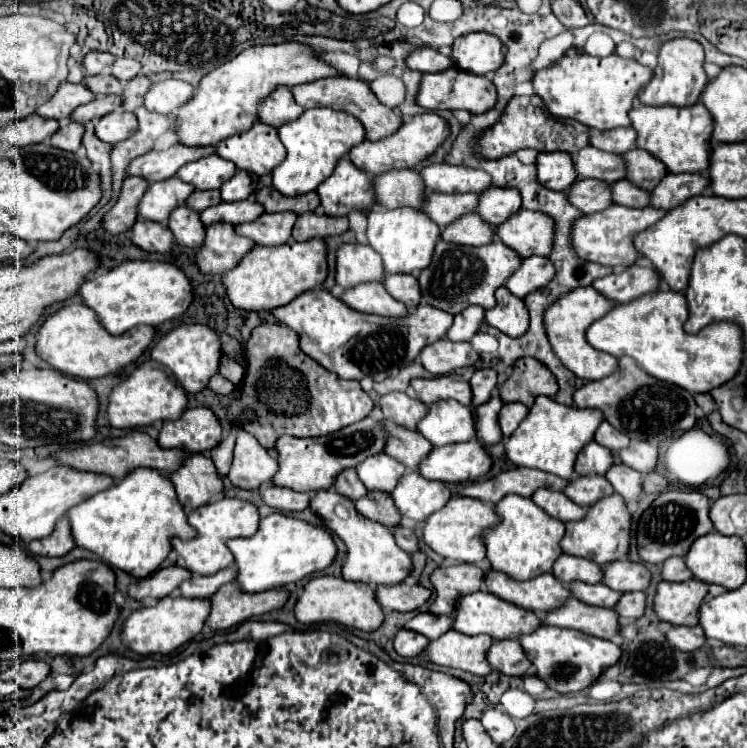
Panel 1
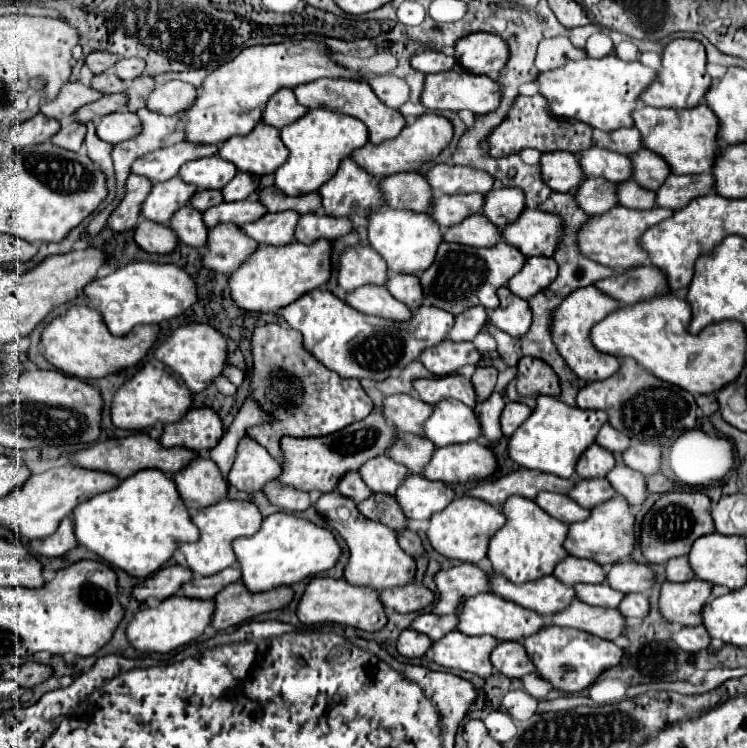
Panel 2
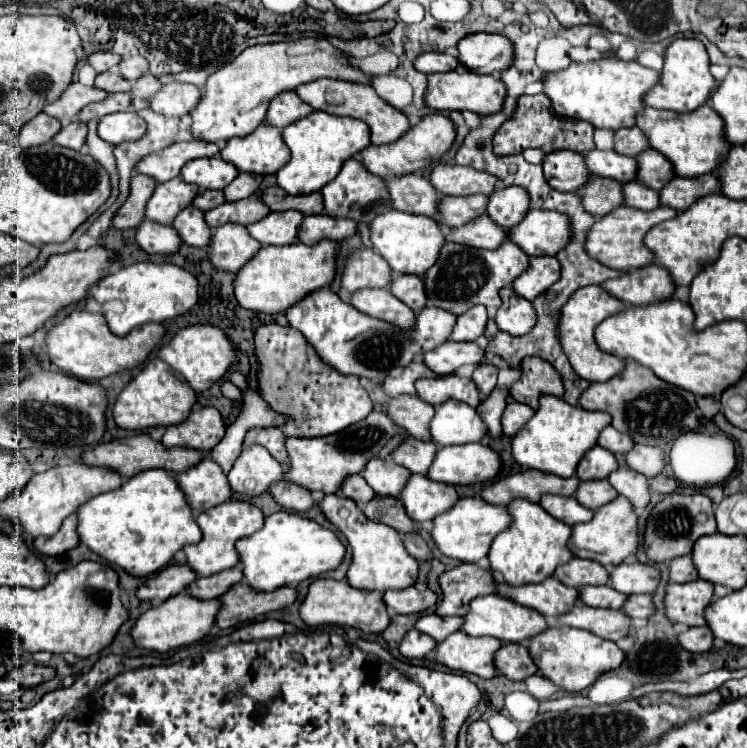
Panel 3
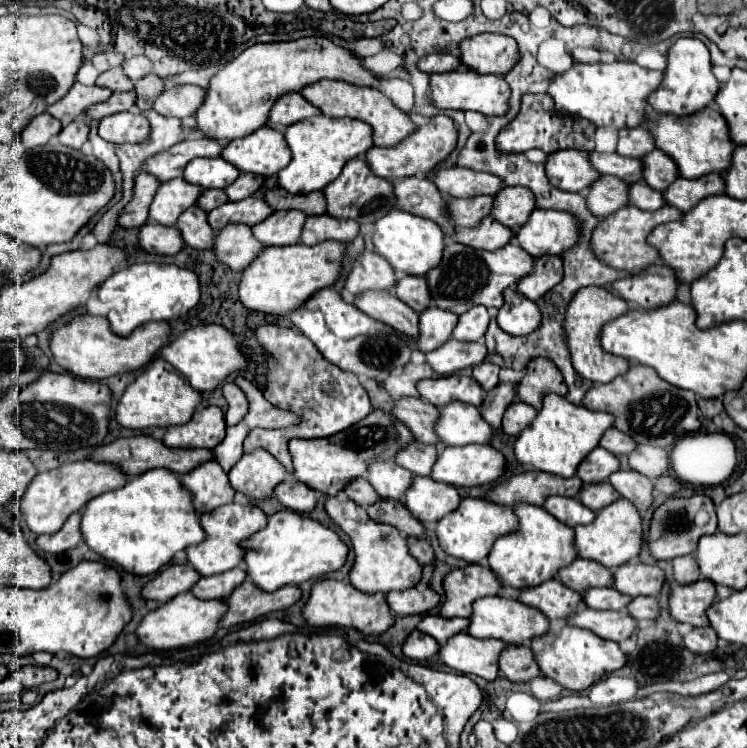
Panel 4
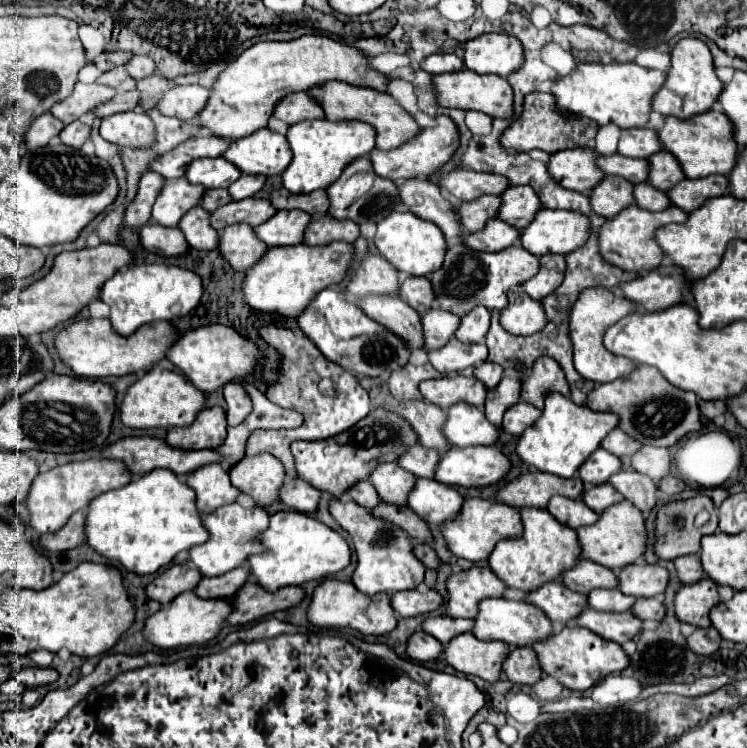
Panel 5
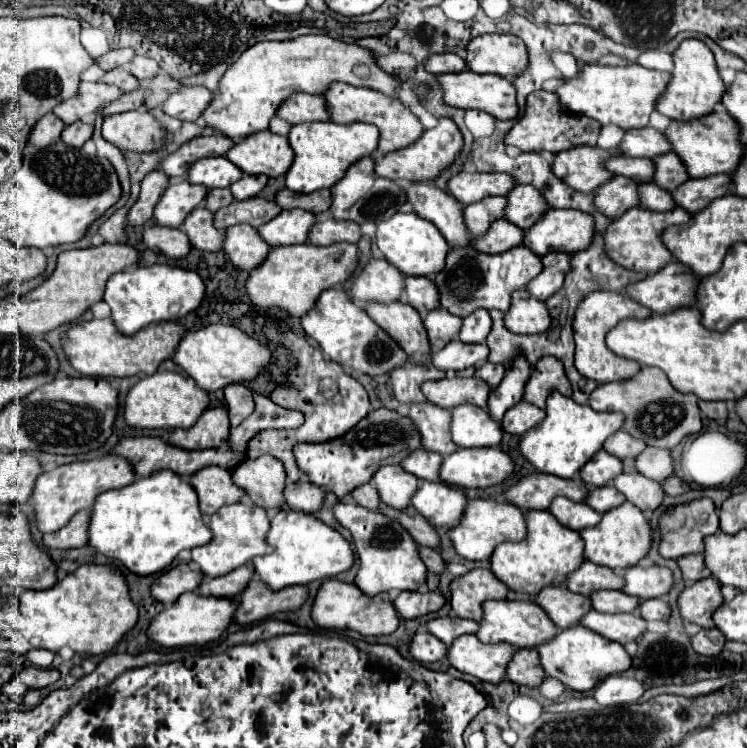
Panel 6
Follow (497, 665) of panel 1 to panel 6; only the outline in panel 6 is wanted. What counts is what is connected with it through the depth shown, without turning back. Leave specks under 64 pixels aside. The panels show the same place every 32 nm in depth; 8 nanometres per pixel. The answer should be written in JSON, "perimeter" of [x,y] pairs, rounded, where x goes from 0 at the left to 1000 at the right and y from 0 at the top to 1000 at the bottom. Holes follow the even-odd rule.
{"perimeter":[[[699,866],[691,869],[685,885],[680,888],[680,909],[696,917],[710,917],[718,920],[726,914],[728,909],[728,893],[723,888],[723,877],[720,869],[715,866]]]}

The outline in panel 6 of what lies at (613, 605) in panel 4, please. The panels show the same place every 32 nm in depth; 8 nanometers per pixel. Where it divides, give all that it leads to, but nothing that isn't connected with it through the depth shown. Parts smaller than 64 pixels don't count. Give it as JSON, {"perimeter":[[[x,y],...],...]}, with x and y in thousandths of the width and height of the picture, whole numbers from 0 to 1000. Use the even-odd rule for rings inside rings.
{"perimeter":[[[803,789],[793,794],[793,807],[801,818],[827,821],[827,818],[851,818],[857,799],[841,797],[830,789]]]}

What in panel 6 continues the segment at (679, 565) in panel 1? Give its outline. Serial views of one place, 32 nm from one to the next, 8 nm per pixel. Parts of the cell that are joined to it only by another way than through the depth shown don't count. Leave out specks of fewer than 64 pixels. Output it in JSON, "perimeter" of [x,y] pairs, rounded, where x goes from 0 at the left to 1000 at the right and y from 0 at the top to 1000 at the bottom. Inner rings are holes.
{"perimeter":[[[940,741],[913,743],[913,746],[908,749],[908,754],[910,754],[910,759],[913,759],[913,770],[916,770],[916,775],[918,775],[921,781],[953,770],[950,762],[942,757],[942,743],[940,743]]]}

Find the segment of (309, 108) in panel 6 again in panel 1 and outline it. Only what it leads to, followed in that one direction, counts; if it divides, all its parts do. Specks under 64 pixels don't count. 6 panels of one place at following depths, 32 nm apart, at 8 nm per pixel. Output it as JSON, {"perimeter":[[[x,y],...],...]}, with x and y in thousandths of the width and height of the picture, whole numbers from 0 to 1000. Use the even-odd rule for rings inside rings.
{"perimeter":[[[375,115],[375,118],[369,118],[369,123],[364,123],[364,128],[359,128],[359,134],[351,136],[348,163],[375,171],[378,166],[383,166],[388,160],[396,160],[404,150],[407,150],[407,144],[396,139],[388,118]]]}

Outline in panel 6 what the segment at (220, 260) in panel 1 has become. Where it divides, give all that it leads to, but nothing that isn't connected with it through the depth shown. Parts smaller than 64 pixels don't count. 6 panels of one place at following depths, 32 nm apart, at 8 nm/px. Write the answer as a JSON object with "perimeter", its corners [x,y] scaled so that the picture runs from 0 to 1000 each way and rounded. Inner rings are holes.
{"perimeter":[[[311,302],[303,307],[303,329],[300,337],[308,342],[316,358],[340,361],[351,348],[361,340],[364,329],[353,324],[353,318],[337,302]]]}

